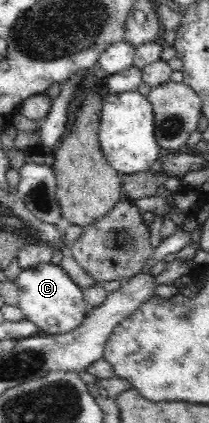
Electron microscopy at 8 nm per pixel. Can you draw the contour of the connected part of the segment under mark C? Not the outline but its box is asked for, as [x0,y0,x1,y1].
[16,262,91,334]

